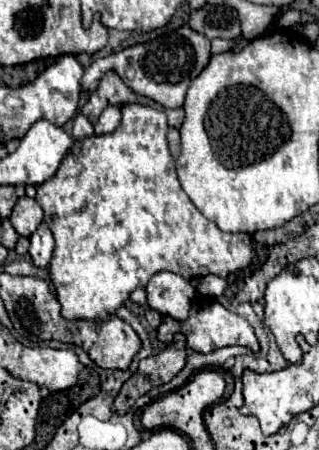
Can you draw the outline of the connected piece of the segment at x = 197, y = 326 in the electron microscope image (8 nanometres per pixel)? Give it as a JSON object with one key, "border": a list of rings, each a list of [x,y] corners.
{"border":[[[197,297],[193,301],[189,319],[181,321],[181,333],[187,337],[187,347],[197,353],[211,353],[215,349],[229,347],[229,345],[243,345],[253,353],[259,351],[259,343],[253,333],[253,327],[241,315],[231,313],[221,303],[213,301],[213,297]]]}

